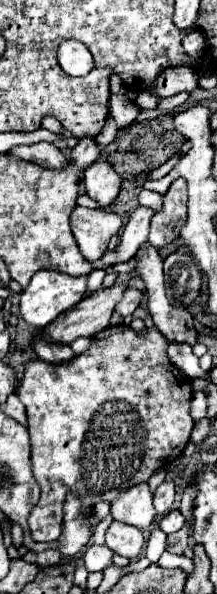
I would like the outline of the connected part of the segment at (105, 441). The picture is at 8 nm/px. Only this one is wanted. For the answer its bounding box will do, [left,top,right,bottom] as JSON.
[16,325,194,541]

